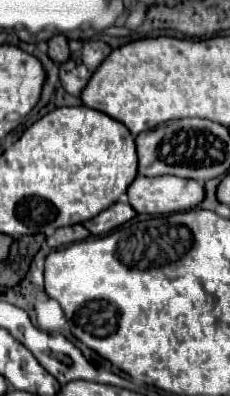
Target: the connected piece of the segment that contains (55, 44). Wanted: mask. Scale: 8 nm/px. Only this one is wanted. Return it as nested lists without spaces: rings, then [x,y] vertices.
[[[57,34],[57,36],[53,36],[51,40],[49,40],[49,58],[53,60],[53,62],[59,62],[59,64],[63,64],[65,60],[69,60],[69,56],[71,56],[71,50],[69,50],[69,40],[63,36],[63,34]]]

